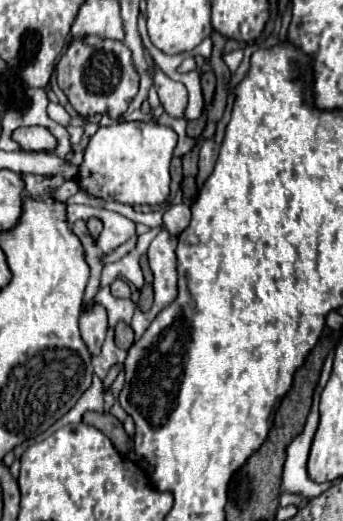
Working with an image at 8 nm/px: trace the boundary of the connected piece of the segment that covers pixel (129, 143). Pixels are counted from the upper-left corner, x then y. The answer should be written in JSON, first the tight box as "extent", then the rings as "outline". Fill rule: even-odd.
{"extent":[78,122,176,206],"outline":[[[116,122],[112,126],[100,126],[100,130],[90,138],[84,154],[84,162],[80,164],[78,182],[80,188],[96,196],[100,200],[118,200],[130,206],[136,204],[162,204],[170,196],[170,160],[176,146],[176,132],[172,128],[152,124],[152,122]]]}

